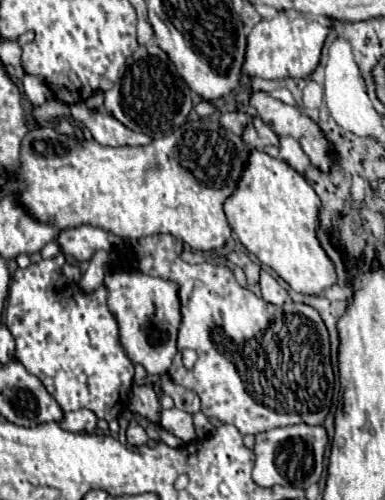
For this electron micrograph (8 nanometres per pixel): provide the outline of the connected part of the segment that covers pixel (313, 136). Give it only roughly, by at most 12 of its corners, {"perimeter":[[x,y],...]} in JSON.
{"perimeter":[[253,91],[249,103],[277,133],[299,141],[321,171],[331,157],[323,131],[297,107]]}

